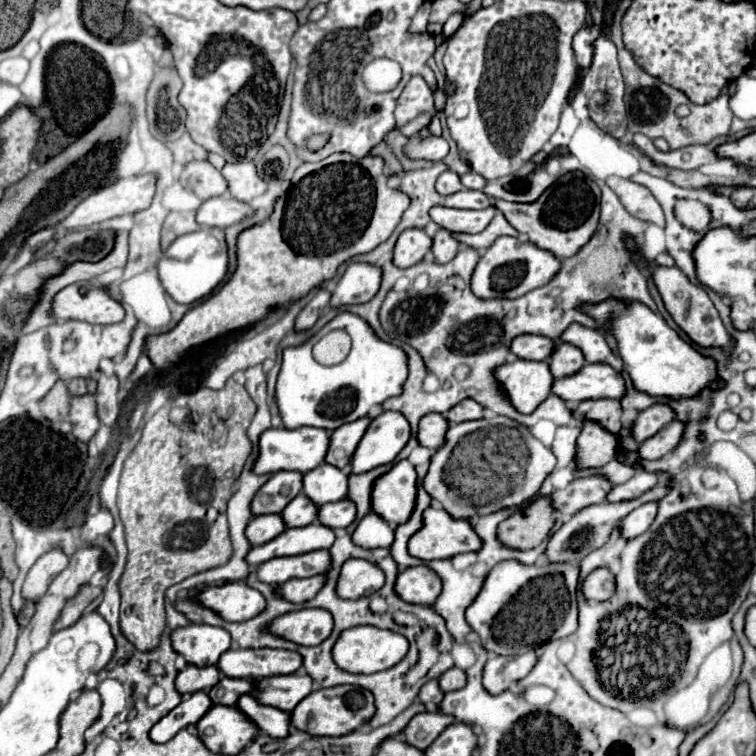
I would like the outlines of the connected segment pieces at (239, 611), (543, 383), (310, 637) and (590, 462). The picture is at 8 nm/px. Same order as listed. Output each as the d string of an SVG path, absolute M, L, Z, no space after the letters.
M244 583L208 585L198 599L204 607L220 613L226 621L248 621L266 609L264 595Z
M518 359L498 367L494 375L520 413L532 413L542 401L548 399L554 385L548 361Z
M300 609L272 621L270 631L298 645L320 645L334 629L332 613L326 609Z
M586 421L578 437L578 463L580 467L602 467L616 459L622 447L614 433L604 429L598 421Z

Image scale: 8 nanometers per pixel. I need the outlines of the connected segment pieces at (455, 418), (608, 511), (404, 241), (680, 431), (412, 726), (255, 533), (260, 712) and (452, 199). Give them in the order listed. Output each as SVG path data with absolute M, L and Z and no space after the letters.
M464 399L456 407L452 407L446 415L448 415L450 423L474 421L474 419L482 419L484 417L484 407L480 403L476 403L474 399Z
M666 477L666 479L662 479L656 487L652 487L650 491L642 493L642 495L636 497L636 499L620 501L620 503L608 503L608 501L606 501L606 503L600 503L600 505L588 505L588 507L580 509L568 523L564 523L564 525L550 537L548 549L546 549L548 559L554 561L554 563L564 563L564 561L568 561L568 563L580 563L588 553L592 553L594 549L602 547L602 545L608 541L612 529L614 529L630 511L634 511L634 509L640 507L642 503L660 501L664 495L668 495L668 491L670 491L670 481L668 481L668 477Z
M406 229L396 243L394 265L412 267L424 259L430 247L432 247L432 237L428 237L424 229Z
M672 421L668 423L664 429L660 429L652 439L646 439L638 453L642 459L660 459L664 457L666 453L670 453L682 439L684 435L684 429L686 429L686 423L684 421Z
M440 711L420 713L404 729L406 743L412 743L414 747L420 747L424 751L454 721L456 719L452 715L446 715L446 713L440 713Z
M260 515L254 517L246 527L246 537L252 545L264 545L278 537L286 529L282 515Z
M250 693L238 699L238 707L258 725L258 729L266 731L270 737L284 739L290 735L290 713L270 705L262 705Z
M462 189L458 193L448 195L444 205L446 207L456 207L456 209L486 209L490 205L490 197L484 191Z

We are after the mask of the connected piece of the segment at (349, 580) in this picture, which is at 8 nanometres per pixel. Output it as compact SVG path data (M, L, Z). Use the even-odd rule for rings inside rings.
M348 559L340 571L336 591L342 599L360 599L376 593L384 585L384 571L364 559Z

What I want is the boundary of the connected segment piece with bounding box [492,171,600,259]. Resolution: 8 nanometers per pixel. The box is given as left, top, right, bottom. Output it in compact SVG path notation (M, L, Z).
M582 171L566 173L560 181L550 185L534 203L512 203L504 199L492 199L508 223L524 237L528 237L538 247L560 255L560 259L576 255L594 235L600 217L600 189L598 185L586 177Z

